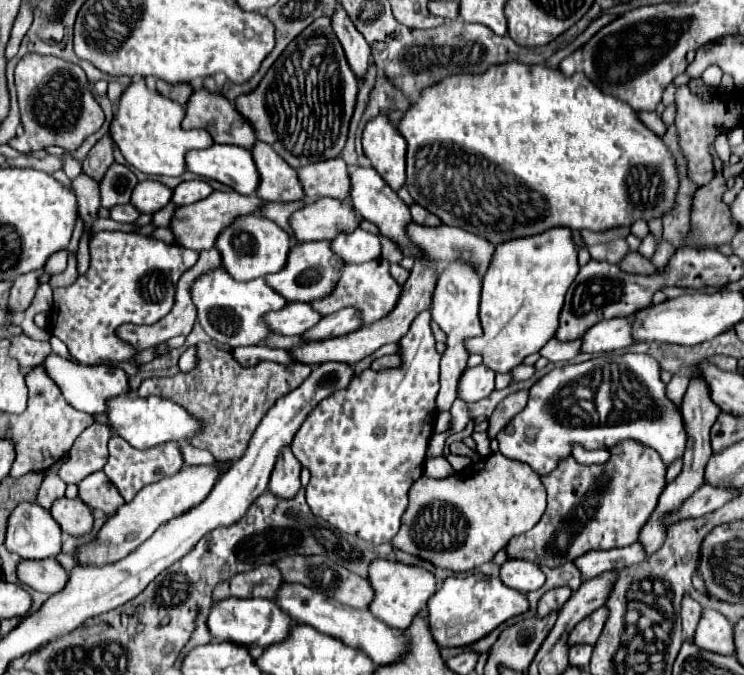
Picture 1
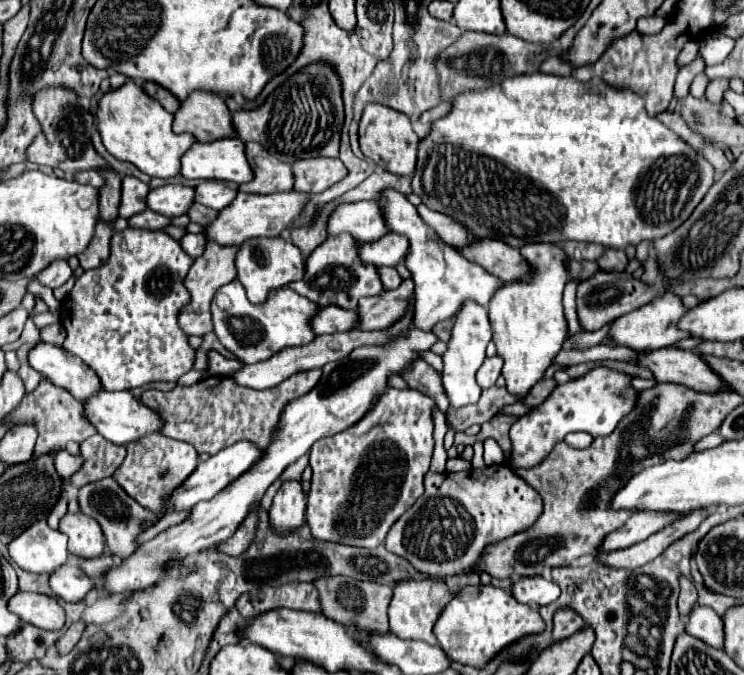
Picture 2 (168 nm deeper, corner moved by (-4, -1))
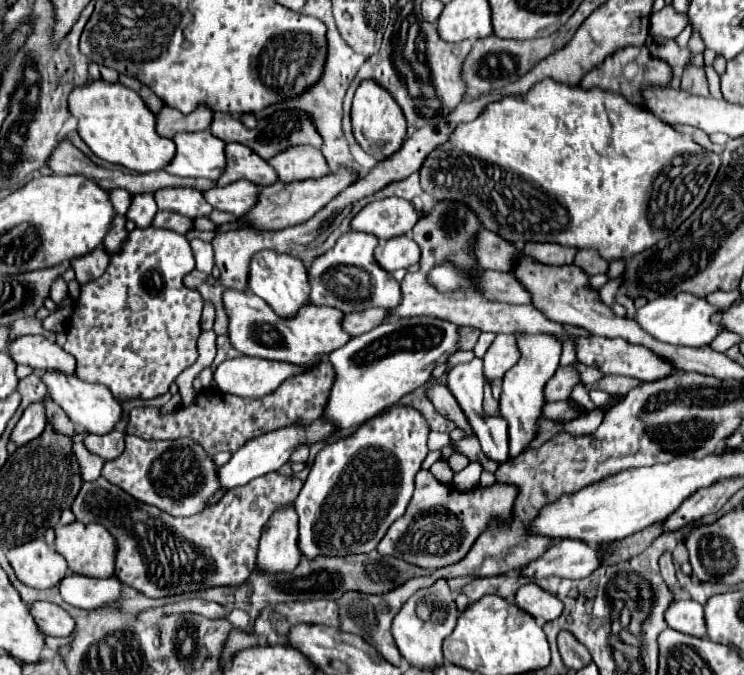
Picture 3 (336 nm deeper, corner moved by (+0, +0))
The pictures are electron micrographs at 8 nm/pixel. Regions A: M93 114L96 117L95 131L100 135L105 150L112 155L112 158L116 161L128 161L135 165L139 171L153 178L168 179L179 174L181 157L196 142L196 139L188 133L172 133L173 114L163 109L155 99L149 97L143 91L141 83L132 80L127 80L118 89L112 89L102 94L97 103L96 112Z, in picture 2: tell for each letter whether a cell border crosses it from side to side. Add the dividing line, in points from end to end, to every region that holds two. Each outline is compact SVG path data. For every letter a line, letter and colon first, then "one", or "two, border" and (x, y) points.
A: one

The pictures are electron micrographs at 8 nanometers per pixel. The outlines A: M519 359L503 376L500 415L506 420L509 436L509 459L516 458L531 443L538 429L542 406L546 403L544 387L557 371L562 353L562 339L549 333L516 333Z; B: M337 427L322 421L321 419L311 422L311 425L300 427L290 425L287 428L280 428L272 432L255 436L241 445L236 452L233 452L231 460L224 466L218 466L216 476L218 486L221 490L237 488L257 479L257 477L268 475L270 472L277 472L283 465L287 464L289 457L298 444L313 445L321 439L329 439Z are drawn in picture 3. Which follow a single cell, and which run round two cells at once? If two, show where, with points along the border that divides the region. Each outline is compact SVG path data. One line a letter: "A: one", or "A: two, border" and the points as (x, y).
A: one
B: one

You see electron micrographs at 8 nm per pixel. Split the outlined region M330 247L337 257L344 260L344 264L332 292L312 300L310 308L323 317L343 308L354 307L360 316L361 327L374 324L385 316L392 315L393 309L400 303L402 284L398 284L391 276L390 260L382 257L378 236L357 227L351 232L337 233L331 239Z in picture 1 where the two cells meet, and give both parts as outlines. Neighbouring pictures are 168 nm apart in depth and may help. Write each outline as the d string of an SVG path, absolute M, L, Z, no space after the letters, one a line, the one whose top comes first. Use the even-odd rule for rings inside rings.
M359 227L351 232L337 233L330 247L344 263L362 264L382 257L378 236Z
M377 257L375 260L362 264L344 263L332 292L327 296L312 300L310 308L323 317L343 308L354 307L363 327L392 315L393 309L400 303L401 293L402 284L398 284L391 276L390 260L387 260L387 257Z

